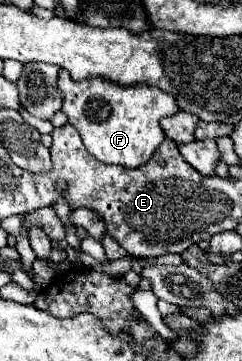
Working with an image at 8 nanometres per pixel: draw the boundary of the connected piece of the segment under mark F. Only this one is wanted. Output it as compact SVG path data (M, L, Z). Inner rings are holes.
M62 69L58 75L58 89L62 91L62 111L66 113L68 123L78 129L86 151L102 163L126 169L136 169L152 157L158 145L166 139L160 129L160 119L178 113L172 95L148 85L120 87L100 79L74 83L70 73Z

